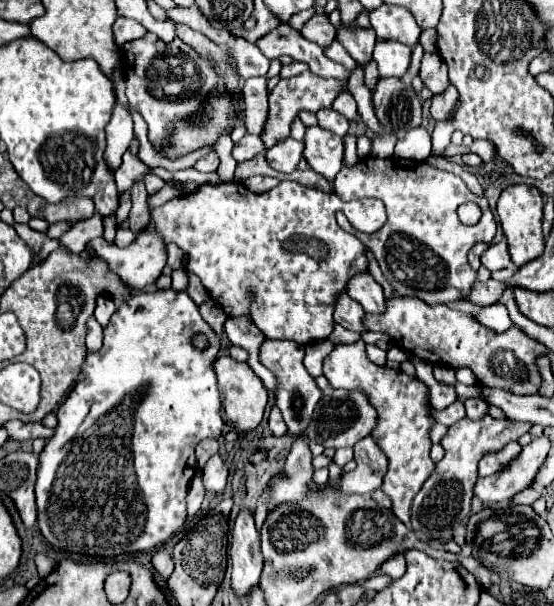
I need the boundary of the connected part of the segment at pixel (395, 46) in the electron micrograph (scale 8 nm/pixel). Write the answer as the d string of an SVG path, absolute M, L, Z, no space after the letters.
M377 43L373 59L379 65L379 75L381 77L403 77L407 67L409 67L409 61L411 61L411 49L403 49L401 43Z

